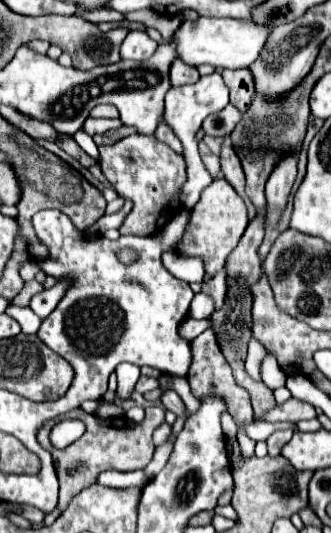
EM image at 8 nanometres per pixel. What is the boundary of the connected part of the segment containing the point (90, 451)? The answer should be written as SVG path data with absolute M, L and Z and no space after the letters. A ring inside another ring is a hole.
M147 408L145 420L141 424L129 422L125 418L121 418L121 422L111 424L111 420L105 422L105 420L93 416L93 414L83 412L83 410L71 410L71 412L63 414L63 416L57 416L57 420L49 420L37 432L37 440L45 450L49 450L53 454L53 460L55 460L55 470L57 470L57 478L59 478L59 510L63 512L75 494L79 494L81 490L93 486L97 482L97 476L101 472L105 472L105 470L129 472L129 470L145 468L151 462L153 452L155 452L155 446L151 442L151 434L159 424L163 424L163 420L165 420L163 414L165 412L161 408ZM65 418L79 418L85 424L87 430L77 442L69 444L63 450L57 450L49 440L49 432L59 420L65 420Z

